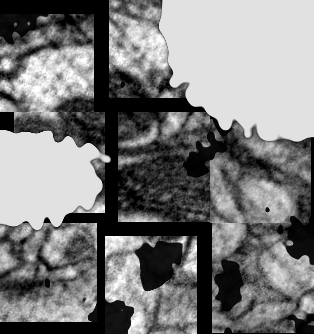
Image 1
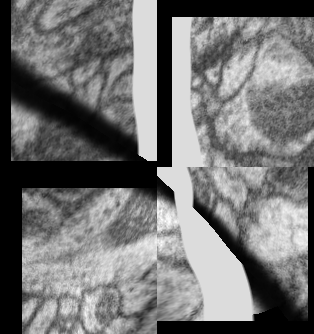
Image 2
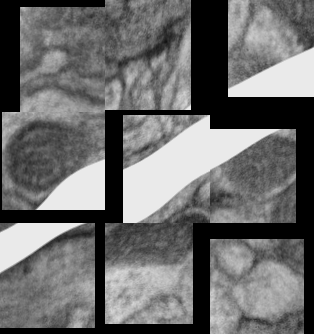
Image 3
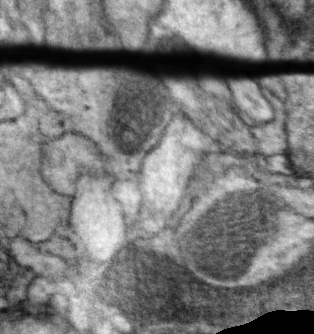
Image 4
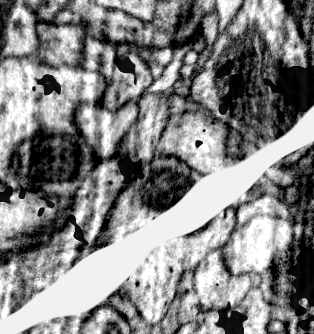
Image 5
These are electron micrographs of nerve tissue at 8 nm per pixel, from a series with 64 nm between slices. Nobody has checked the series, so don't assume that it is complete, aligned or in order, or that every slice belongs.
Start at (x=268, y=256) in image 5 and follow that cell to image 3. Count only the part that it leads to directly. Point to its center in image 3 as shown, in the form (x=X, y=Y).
(x=274, y=291)

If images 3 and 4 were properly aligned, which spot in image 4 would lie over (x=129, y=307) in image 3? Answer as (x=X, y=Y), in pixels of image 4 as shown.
(x=47, y=91)

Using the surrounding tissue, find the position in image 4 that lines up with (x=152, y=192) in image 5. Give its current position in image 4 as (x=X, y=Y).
(x=140, y=100)

